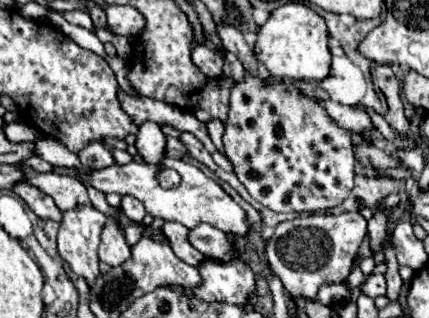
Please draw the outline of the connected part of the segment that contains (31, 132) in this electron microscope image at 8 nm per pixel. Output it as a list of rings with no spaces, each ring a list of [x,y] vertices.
[[[10,123],[10,125],[6,125],[4,133],[13,143],[35,142],[40,135],[34,127],[28,127],[24,123]]]

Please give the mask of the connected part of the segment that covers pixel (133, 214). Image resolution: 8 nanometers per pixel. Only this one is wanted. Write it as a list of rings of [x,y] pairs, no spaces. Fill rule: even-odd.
[[[124,195],[120,205],[122,205],[122,209],[124,209],[128,219],[132,219],[132,221],[142,221],[144,219],[144,203],[140,199]]]

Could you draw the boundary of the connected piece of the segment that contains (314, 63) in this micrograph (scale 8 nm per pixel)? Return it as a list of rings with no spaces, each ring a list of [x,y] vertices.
[[[290,1],[272,11],[270,19],[260,27],[254,55],[274,77],[292,77],[300,81],[322,81],[330,73],[332,53],[328,49],[328,27],[324,17],[304,3]]]

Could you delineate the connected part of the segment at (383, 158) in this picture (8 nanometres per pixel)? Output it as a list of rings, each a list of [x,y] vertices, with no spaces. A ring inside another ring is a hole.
[[[368,145],[368,147],[356,147],[356,159],[360,159],[364,165],[370,165],[370,167],[394,167],[396,163],[400,163],[400,159],[396,157],[390,157],[386,151],[374,147],[374,145]]]

